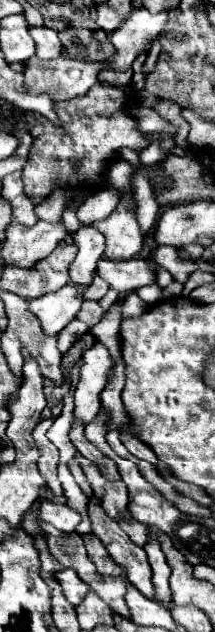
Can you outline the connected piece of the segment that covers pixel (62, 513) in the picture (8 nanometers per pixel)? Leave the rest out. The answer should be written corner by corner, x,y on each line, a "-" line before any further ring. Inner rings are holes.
43,501
41,509
39,509
39,519
45,521
45,523
51,523
59,531
73,533
75,527
81,521
81,515
75,509
71,509
69,505
53,503
53,501

